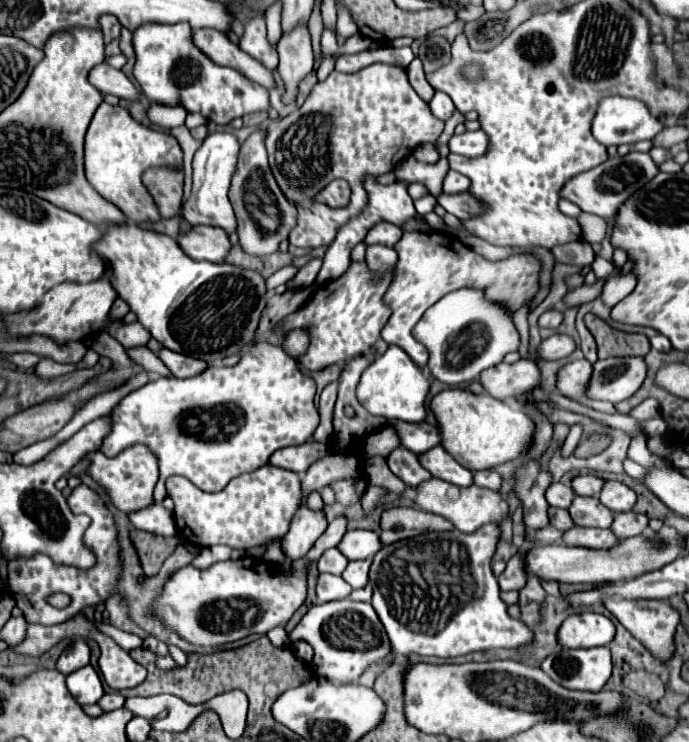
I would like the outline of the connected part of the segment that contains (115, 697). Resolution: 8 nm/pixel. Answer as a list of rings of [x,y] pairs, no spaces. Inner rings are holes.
[[[112,691],[112,693],[106,693],[106,695],[98,701],[98,705],[100,705],[104,711],[114,711],[114,709],[124,707],[124,697],[122,697],[120,693]]]

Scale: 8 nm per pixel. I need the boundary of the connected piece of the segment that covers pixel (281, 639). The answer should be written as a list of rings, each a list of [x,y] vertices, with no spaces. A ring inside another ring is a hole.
[[[282,625],[270,629],[270,631],[268,631],[268,639],[270,639],[274,645],[278,645],[278,647],[280,647],[280,645],[290,645],[290,639],[288,639],[288,635],[286,635],[286,631],[284,631]]]

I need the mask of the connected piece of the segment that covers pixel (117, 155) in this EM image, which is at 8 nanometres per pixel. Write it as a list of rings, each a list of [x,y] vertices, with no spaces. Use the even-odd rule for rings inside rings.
[[[102,103],[88,127],[86,149],[84,149],[84,167],[90,185],[104,197],[110,199],[116,207],[128,215],[128,221],[134,223],[156,223],[162,219],[158,205],[150,191],[146,189],[142,175],[146,169],[154,167],[182,167],[182,149],[178,141],[162,131],[144,127],[120,105]]]

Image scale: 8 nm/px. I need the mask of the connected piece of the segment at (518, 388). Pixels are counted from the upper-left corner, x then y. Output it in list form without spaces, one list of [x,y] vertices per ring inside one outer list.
[[[520,359],[512,365],[500,363],[498,367],[484,371],[480,377],[480,383],[484,385],[486,393],[498,397],[500,401],[532,393],[536,387],[540,387],[540,381],[540,369],[532,359]]]

